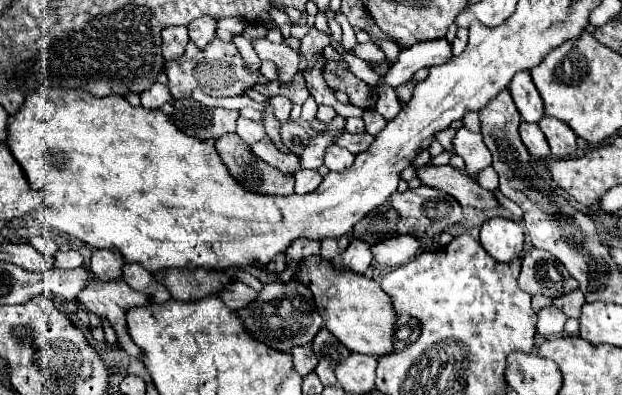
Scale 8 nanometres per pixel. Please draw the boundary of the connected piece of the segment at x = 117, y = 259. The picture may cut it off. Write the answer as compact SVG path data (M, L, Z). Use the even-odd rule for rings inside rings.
M94 250L90 270L104 282L120 280L122 278L124 258L118 250Z

